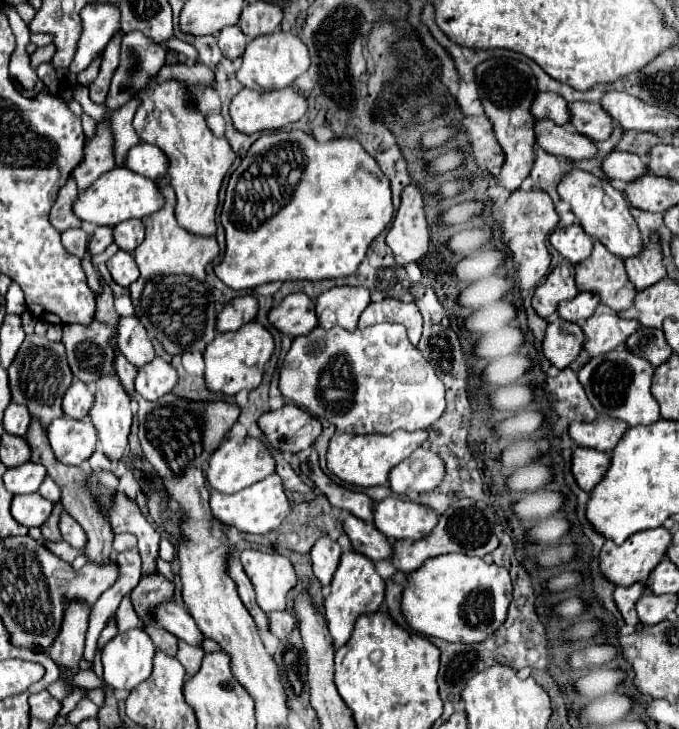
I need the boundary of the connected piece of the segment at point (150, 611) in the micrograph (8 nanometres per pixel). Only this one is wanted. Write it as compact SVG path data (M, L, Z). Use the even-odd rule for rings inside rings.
M157 573L151 577L141 577L137 587L131 591L131 601L141 623L145 627L153 625L157 605L173 601L173 595L175 595L173 583L169 583L163 575Z

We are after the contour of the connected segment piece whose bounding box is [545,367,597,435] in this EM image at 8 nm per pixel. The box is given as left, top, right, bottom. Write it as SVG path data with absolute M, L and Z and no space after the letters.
M567 367L563 369L557 377L549 377L545 381L545 389L555 395L553 409L559 415L559 419L553 425L555 435L565 435L567 425L571 421L593 421L593 419L583 419L583 417L597 417L593 405L589 403L583 385L577 379L577 373Z

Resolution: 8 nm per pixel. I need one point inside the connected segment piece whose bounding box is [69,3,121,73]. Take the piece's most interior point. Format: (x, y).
(100, 22)

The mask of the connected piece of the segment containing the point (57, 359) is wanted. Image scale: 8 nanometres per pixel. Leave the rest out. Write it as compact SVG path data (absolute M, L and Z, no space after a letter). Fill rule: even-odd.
M29 335L25 337L23 345L19 347L15 361L9 367L9 387L11 387L11 395L15 403L23 403L29 413L33 415L33 419L37 419L43 429L47 431L47 425L53 419L63 417L63 395L69 389L73 381L73 373L67 365L67 357L65 357L65 345L63 343L55 343L49 341L47 337L39 337L39 335Z

